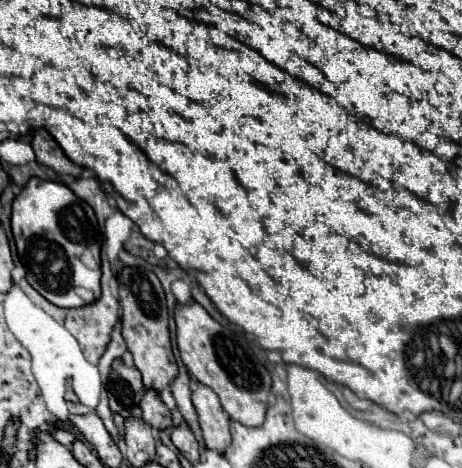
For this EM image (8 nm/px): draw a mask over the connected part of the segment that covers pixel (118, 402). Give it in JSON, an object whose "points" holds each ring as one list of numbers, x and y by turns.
{"points":[[114,360,106,390,110,398,110,410,122,414,124,418,136,410,140,398,146,392,142,374,136,370,136,366,126,366,124,360]]}

